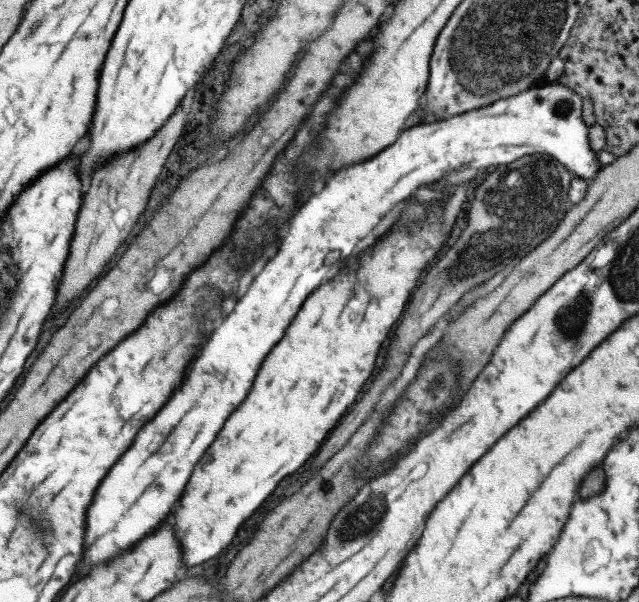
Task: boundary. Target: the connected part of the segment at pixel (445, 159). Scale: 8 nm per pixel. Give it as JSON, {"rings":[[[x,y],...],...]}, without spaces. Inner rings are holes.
{"rings":[[[541,81],[518,94],[500,98],[452,118],[448,117],[442,122],[412,126],[404,130],[392,146],[378,152],[374,158],[340,168],[334,176],[328,178],[328,182],[324,180],[320,188],[316,188],[318,192],[314,196],[310,194],[305,199],[306,202],[300,204],[294,218],[287,220],[286,226],[280,232],[280,244],[276,254],[256,268],[258,272],[252,274],[254,280],[250,282],[250,288],[242,294],[242,298],[238,294],[238,300],[230,302],[230,306],[236,306],[232,308],[230,316],[226,316],[220,322],[220,326],[208,336],[200,356],[192,362],[192,366],[188,366],[188,380],[182,382],[180,390],[176,388],[176,392],[173,391],[170,400],[161,405],[150,422],[144,423],[144,428],[138,432],[138,438],[134,436],[130,448],[99,482],[86,512],[86,538],[82,550],[84,562],[90,566],[98,562],[98,565],[104,565],[104,558],[108,560],[116,554],[125,553],[124,550],[131,549],[142,537],[153,533],[162,520],[171,515],[171,510],[192,474],[194,464],[216,438],[229,414],[246,398],[262,360],[282,338],[285,328],[296,316],[302,302],[317,286],[330,280],[344,264],[347,264],[348,256],[354,252],[356,244],[398,202],[412,196],[420,186],[426,186],[462,168],[496,168],[499,164],[505,165],[534,153],[548,154],[555,158],[571,176],[586,181],[592,180],[600,166],[587,139],[588,127],[580,119],[581,100],[567,86]]]}

